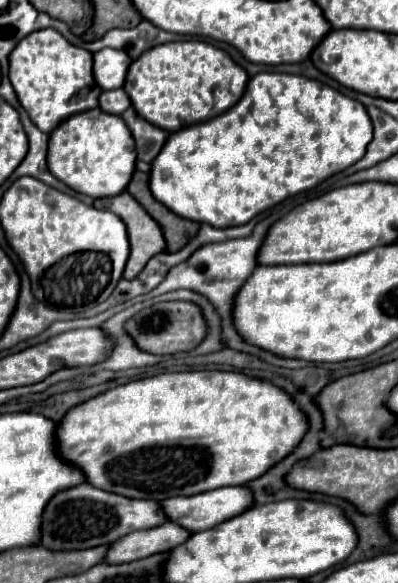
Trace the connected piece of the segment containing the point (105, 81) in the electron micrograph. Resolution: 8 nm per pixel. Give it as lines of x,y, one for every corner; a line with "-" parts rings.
103,48
93,54
93,76
103,90
121,88
129,70
131,58
123,50

